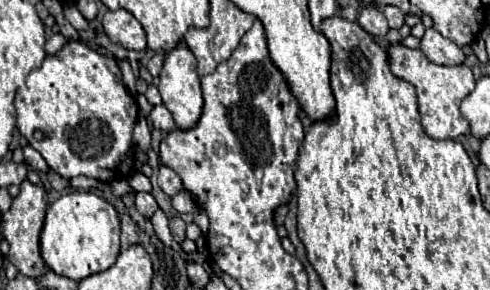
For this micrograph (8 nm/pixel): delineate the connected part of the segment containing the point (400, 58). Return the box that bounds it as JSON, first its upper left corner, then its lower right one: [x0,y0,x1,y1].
[386,43,474,139]

